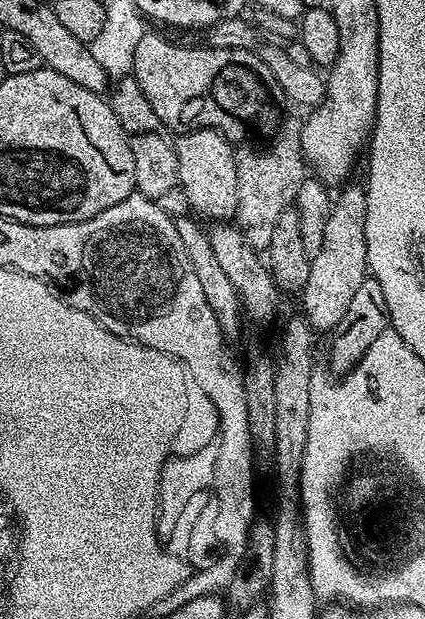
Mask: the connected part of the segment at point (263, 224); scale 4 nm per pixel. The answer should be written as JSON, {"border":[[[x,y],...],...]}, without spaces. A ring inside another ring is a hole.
{"border":[[[296,121],[279,125],[270,146],[257,150],[242,144],[234,151],[238,181],[238,213],[236,225],[248,244],[256,251],[269,251],[276,220],[295,205],[300,184],[308,177],[308,163],[302,154],[302,131]],[[278,134],[278,135],[277,135]]]}

